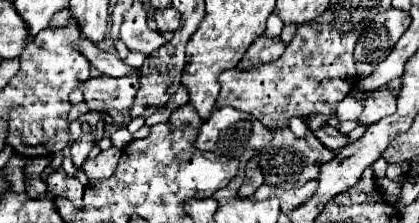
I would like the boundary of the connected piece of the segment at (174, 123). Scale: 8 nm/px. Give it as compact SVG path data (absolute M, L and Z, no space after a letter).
M184 105L184 107L180 107L180 109L176 109L172 115L170 115L170 119L168 119L168 125L170 125L170 129L180 129L180 127L184 127L184 125L190 125L190 127L200 127L200 117L196 117L196 111L192 109L192 105Z

